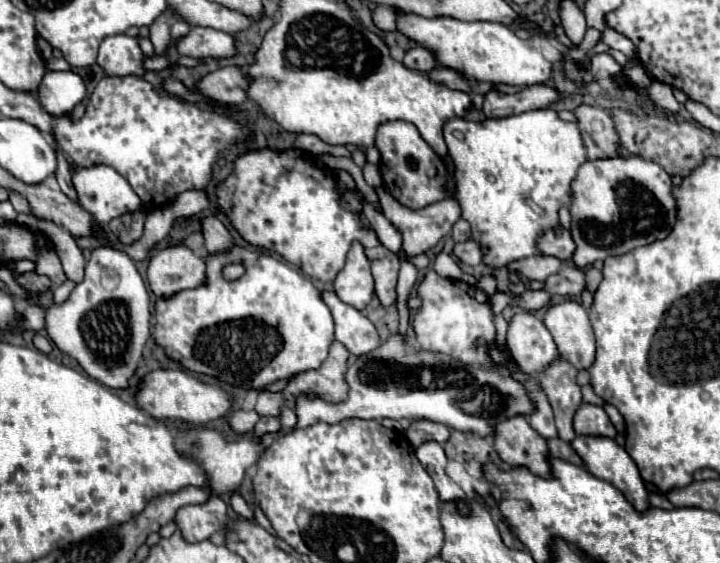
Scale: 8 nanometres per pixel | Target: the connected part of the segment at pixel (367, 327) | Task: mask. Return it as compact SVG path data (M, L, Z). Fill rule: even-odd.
M321 291L321 299L335 319L335 339L341 341L353 355L369 353L381 345L375 325L361 311L341 303L333 291Z

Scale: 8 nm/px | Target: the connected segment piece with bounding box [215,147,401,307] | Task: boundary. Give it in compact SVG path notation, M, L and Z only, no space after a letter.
M271 147L251 149L239 155L231 175L215 187L217 209L231 221L235 231L261 249L271 249L299 267L307 277L333 281L343 269L345 255L353 241L365 247L375 279L375 295L383 307L397 299L395 285L401 259L383 247L373 227L359 215L341 205L335 177L323 165L317 165L301 149L275 151Z

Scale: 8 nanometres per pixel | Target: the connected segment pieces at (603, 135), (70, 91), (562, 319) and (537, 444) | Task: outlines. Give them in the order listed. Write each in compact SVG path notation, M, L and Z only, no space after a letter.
M579 105L573 109L573 113L577 117L589 159L623 153L623 149L617 145L617 133L613 133L613 121L609 121L605 109Z
M73 71L45 73L41 89L45 89L45 93L39 93L39 99L49 113L71 113L73 107L87 95L85 79Z
M563 301L551 305L543 323L551 331L559 355L577 369L589 369L595 359L595 335L581 303Z
M523 415L497 423L493 429L493 445L503 463L525 465L531 473L549 477L551 469L547 463L547 443L537 431L531 429Z

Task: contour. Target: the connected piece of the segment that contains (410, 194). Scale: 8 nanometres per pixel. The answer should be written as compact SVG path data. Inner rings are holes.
M385 121L377 127L375 147L381 153L381 177L385 189L405 207L421 209L447 197L443 185L447 179L447 169L441 157L427 145L427 141L417 133L417 127L407 121Z

